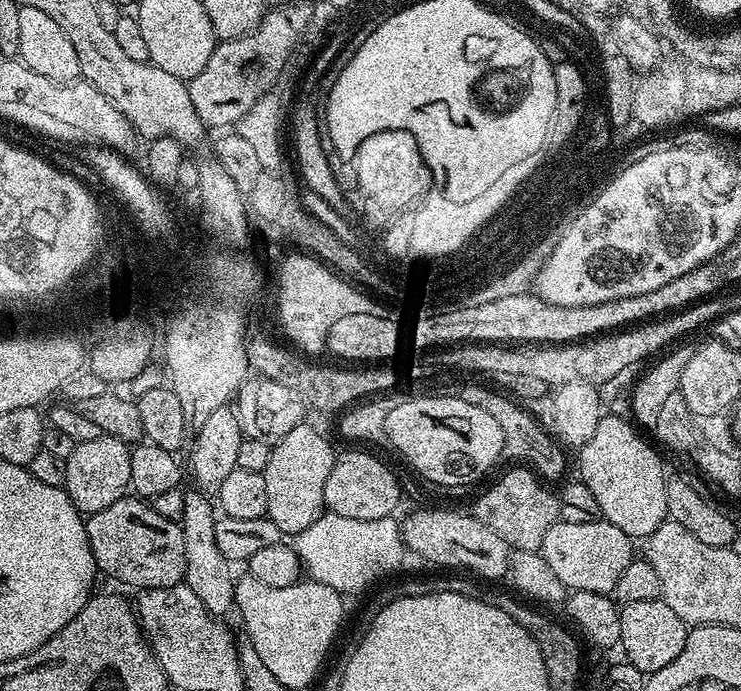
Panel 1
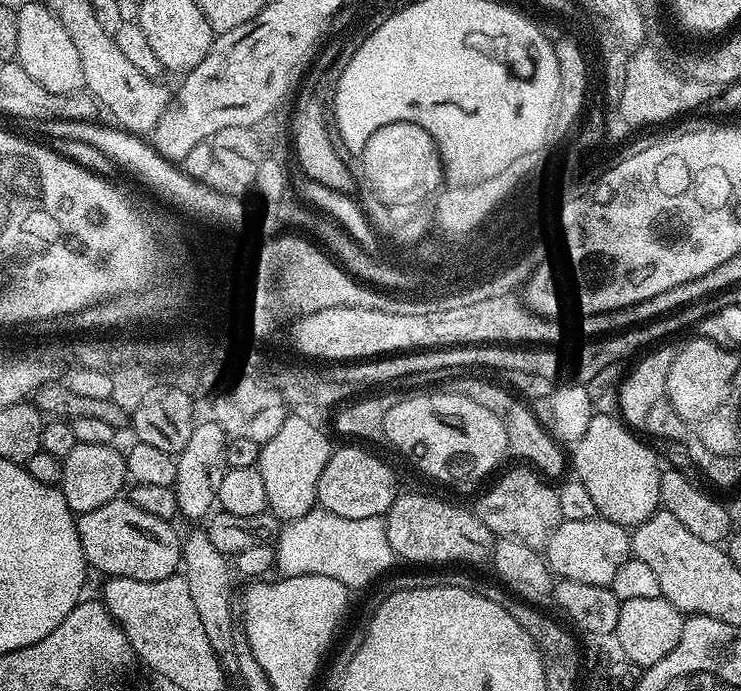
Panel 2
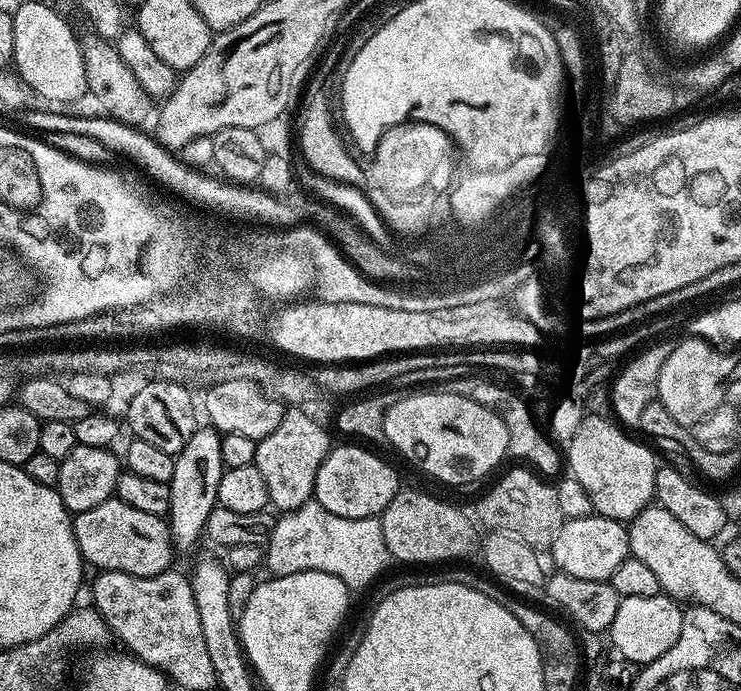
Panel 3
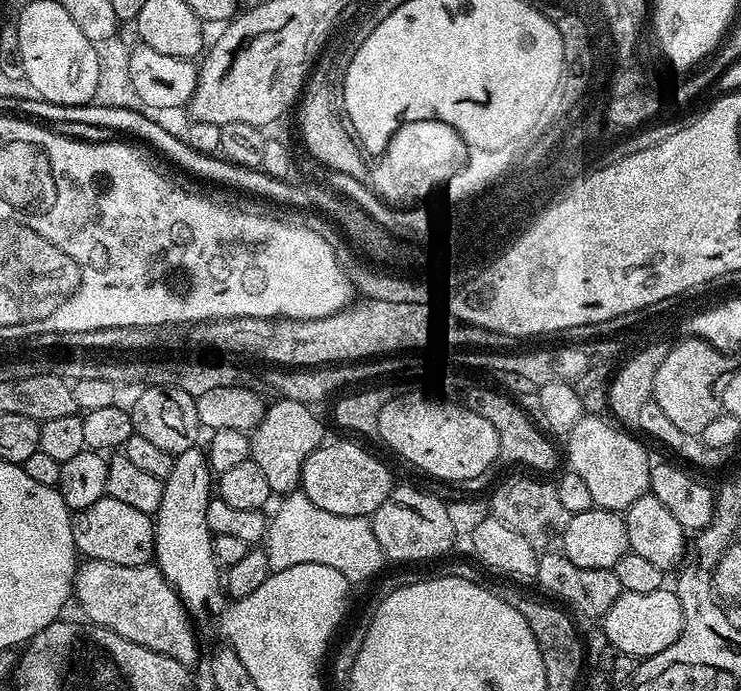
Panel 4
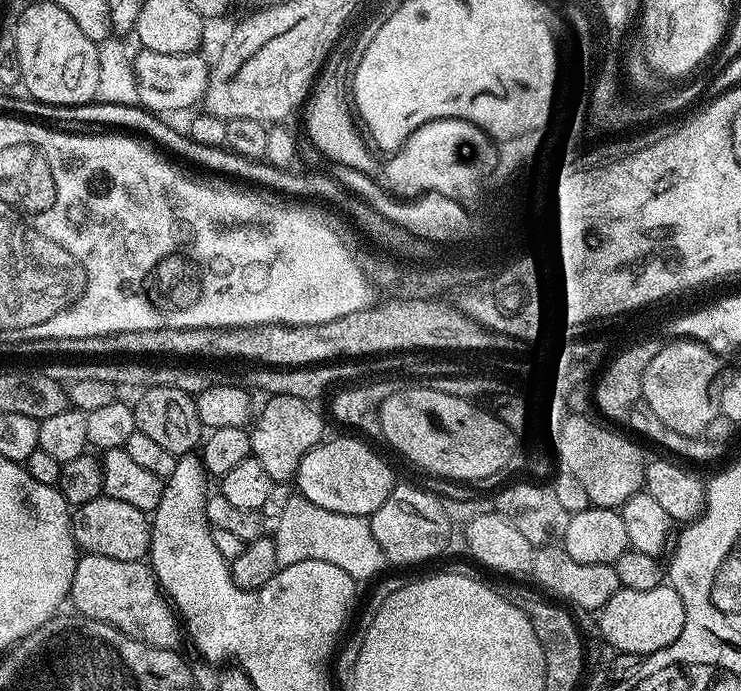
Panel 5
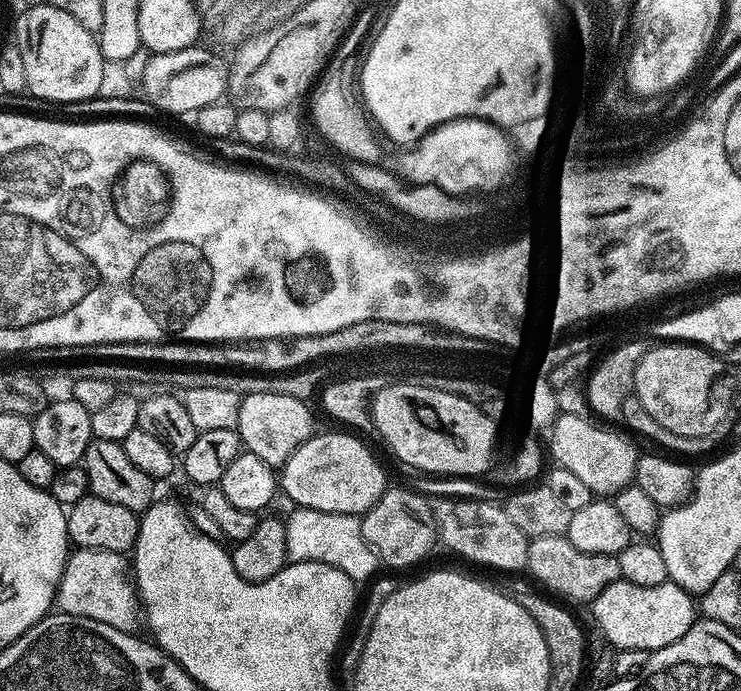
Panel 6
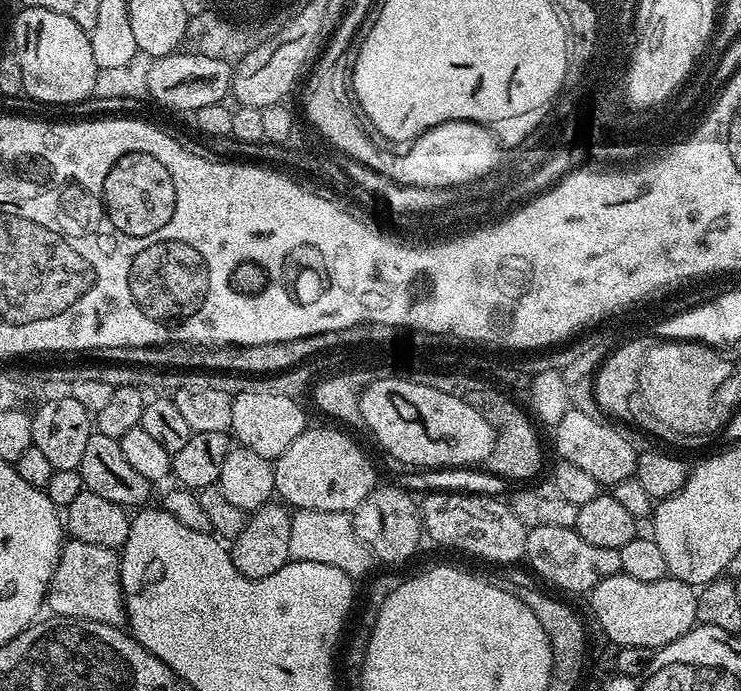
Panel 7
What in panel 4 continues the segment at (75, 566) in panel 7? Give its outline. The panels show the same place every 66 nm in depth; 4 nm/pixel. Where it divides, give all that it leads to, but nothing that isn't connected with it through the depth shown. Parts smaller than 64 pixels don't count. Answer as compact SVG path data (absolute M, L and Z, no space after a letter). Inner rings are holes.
M97 560L81 563L74 581L74 600L80 603L91 623L114 630L114 634L158 654L166 654L182 665L192 666L195 662L193 617L155 563L142 566L114 566L114 562Z

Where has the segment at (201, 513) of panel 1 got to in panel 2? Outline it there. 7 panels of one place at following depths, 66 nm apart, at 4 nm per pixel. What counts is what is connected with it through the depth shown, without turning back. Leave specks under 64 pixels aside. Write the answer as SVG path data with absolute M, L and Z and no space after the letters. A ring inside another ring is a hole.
M203 527L196 528L182 540L182 575L190 586L190 598L194 598L194 606L198 609L198 618L202 618L202 630L206 630L206 638L210 638L210 646L214 646L214 654L220 659L225 669L236 667L234 654L234 632L238 629L232 621L232 576L234 568L229 557L224 556L210 542L207 531Z

